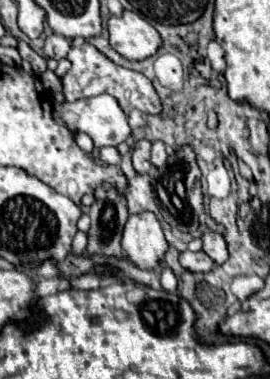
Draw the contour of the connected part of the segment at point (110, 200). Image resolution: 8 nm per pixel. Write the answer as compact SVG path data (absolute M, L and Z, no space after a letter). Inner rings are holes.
M104 182L94 190L94 204L90 206L92 226L88 230L88 254L98 256L122 256L122 228L128 220L128 206L124 192L118 192L114 184Z

